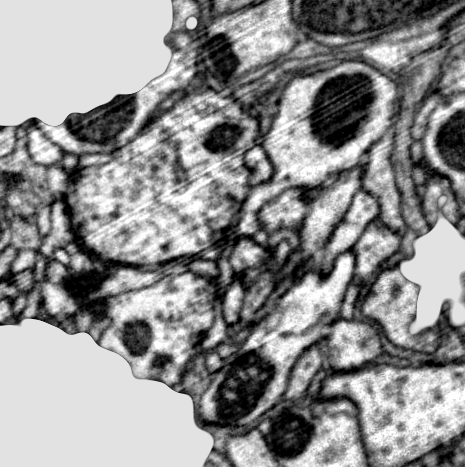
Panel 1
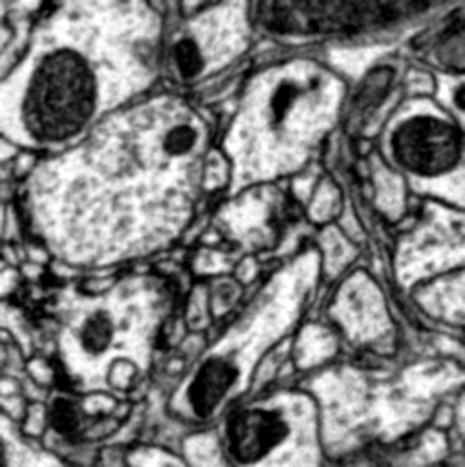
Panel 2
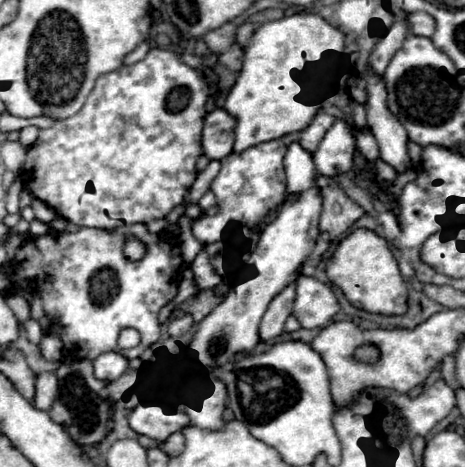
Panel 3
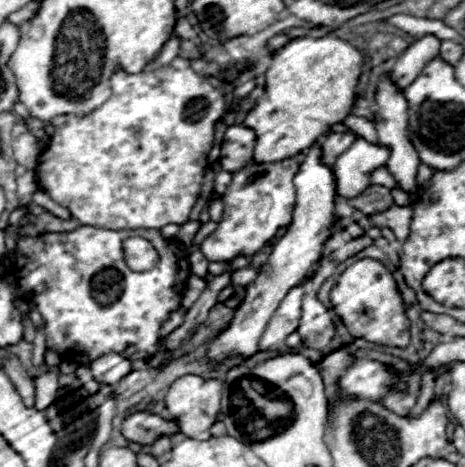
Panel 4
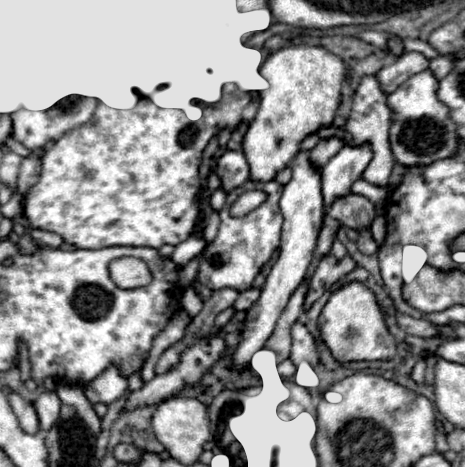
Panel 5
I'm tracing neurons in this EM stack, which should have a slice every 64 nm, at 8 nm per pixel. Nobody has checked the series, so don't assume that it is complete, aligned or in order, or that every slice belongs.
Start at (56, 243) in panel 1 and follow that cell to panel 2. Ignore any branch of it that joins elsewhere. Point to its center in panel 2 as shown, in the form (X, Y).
(14, 233)

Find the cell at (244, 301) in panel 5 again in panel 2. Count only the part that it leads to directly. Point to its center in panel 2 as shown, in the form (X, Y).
(226, 291)

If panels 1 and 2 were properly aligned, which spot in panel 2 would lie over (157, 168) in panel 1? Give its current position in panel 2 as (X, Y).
(114, 169)

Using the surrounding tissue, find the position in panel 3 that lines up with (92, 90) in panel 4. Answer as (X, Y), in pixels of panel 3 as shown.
(74, 85)

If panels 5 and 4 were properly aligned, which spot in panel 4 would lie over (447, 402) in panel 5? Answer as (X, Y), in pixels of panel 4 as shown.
(458, 401)

